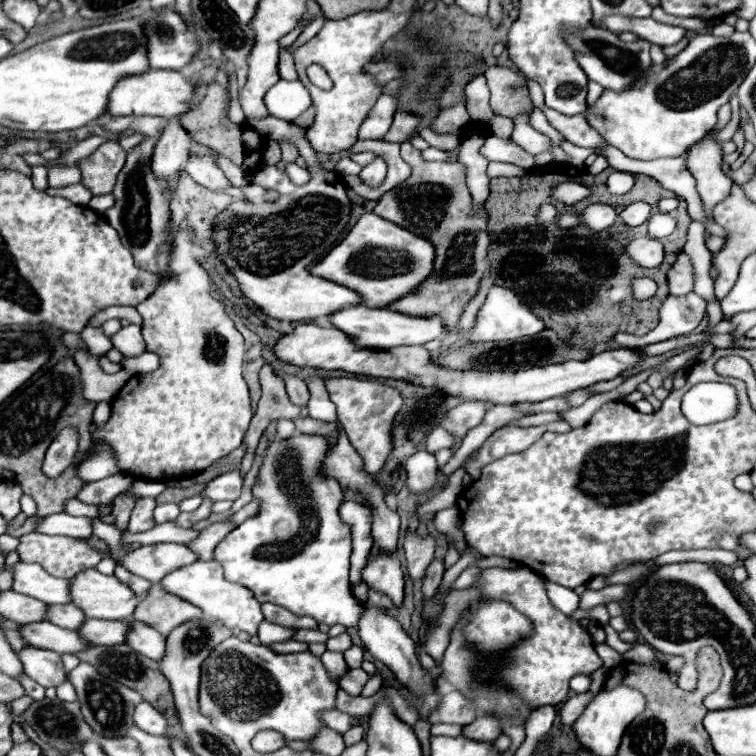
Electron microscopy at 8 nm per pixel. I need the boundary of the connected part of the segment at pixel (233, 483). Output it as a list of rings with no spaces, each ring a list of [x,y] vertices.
[[[228,471],[228,473],[222,473],[218,475],[216,479],[212,479],[206,489],[202,491],[202,495],[210,497],[212,501],[222,501],[222,499],[238,499],[240,497],[240,491],[242,491],[242,483],[244,483],[244,477],[240,475],[240,471]]]

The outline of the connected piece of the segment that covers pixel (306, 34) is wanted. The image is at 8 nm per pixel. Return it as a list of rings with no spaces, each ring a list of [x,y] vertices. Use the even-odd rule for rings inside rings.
[[[323,16],[317,17],[314,19],[311,23],[309,23],[301,35],[294,41],[294,45],[290,45],[290,49],[298,49],[300,45],[304,45],[306,41],[309,41],[312,39],[312,37],[316,36],[318,32],[322,29],[324,26],[324,23],[326,21],[326,18]]]

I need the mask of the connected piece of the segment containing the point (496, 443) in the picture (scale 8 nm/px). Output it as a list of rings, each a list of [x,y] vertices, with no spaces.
[[[556,421],[548,425],[538,425],[538,427],[516,427],[516,425],[506,425],[492,433],[484,445],[478,449],[474,459],[468,459],[464,463],[466,473],[472,475],[472,479],[480,479],[480,471],[484,465],[512,455],[512,453],[522,453],[526,451],[532,443],[536,443],[542,433],[546,431],[556,431],[556,433],[568,433],[572,427],[566,421]]]

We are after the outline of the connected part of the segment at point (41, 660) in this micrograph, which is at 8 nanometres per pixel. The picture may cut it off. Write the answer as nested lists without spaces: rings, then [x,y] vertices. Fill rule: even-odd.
[[[26,647],[18,653],[18,657],[24,665],[24,673],[28,673],[42,687],[58,687],[66,681],[66,671],[62,669],[60,653],[38,647]]]

